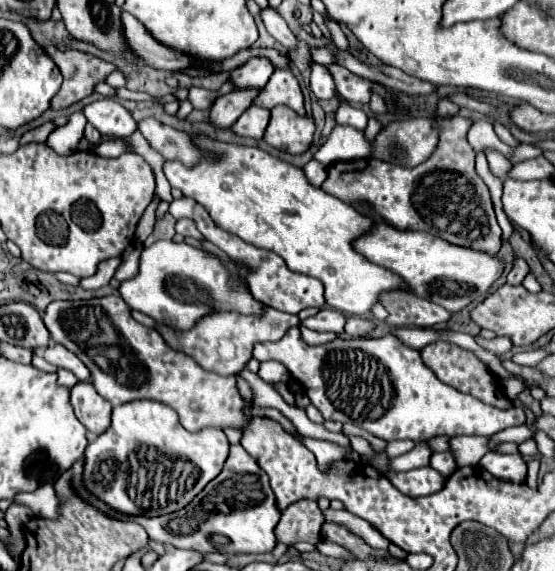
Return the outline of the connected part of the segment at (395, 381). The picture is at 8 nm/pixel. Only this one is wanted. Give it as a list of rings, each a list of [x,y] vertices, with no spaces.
[[[291,327],[279,343],[263,343],[255,347],[253,357],[259,359],[261,363],[263,361],[283,363],[287,371],[295,379],[299,379],[299,383],[307,391],[307,397],[325,419],[341,421],[343,423],[341,433],[363,437],[365,441],[369,441],[373,451],[383,451],[387,445],[385,441],[393,439],[415,441],[415,447],[409,453],[391,458],[386,475],[393,471],[416,469],[416,456],[417,467],[429,467],[433,451],[427,445],[427,441],[433,437],[439,435],[489,437],[511,425],[525,423],[525,411],[519,405],[507,411],[495,409],[471,395],[463,395],[451,389],[449,385],[441,383],[437,375],[421,361],[421,353],[401,343],[395,335],[385,335],[379,339],[337,337],[323,345],[307,345],[301,339],[299,327]]]

